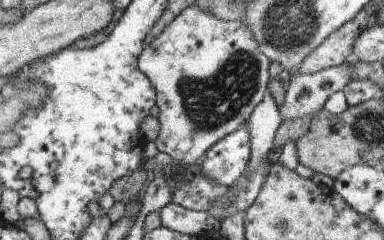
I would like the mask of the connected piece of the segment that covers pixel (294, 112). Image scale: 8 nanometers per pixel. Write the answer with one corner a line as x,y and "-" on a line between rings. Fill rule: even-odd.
349,61
319,73
292,73
286,84
285,100
279,103
282,120
291,121
319,114
329,96
342,92
353,80
353,74
353,64
349,64

